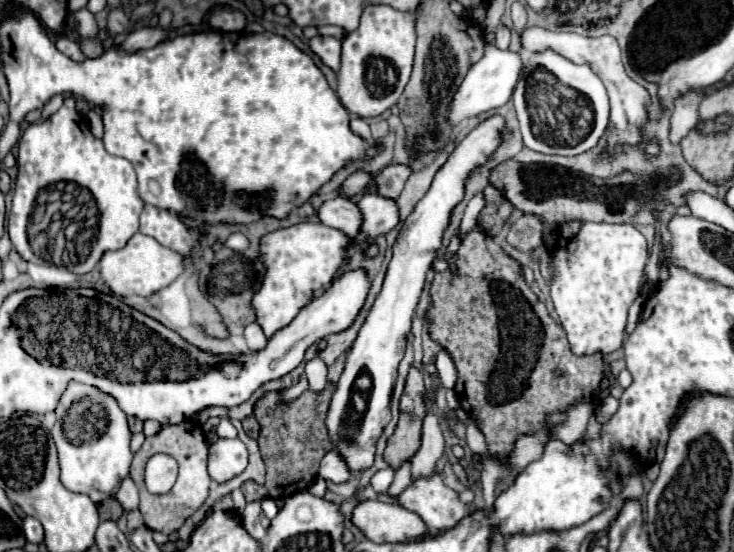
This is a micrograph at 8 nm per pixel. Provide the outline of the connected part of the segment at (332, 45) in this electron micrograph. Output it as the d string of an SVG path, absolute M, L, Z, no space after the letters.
M312 37L308 41L308 47L312 53L316 53L326 67L330 67L334 73L340 69L340 41L334 37Z

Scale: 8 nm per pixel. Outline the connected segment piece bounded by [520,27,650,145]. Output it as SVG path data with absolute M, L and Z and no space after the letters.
M528 27L522 31L520 39L522 39L524 51L542 53L546 49L552 49L558 55L570 59L572 63L588 65L604 81L608 95L610 95L610 125L612 125L612 135L608 139L610 145L618 145L618 143L636 145L636 143L640 143L640 139L642 139L640 125L644 123L644 117L646 117L644 107L646 107L650 95L636 81L626 77L626 73L622 69L622 61L620 61L620 47L614 37L610 37L610 35L586 37L586 35L578 35L578 33L554 33L554 31L546 31L542 27Z

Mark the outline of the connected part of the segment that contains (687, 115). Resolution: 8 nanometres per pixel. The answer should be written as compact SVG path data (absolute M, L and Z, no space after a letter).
M686 93L676 101L672 119L670 119L670 143L680 145L690 129L698 123L698 103L702 93Z

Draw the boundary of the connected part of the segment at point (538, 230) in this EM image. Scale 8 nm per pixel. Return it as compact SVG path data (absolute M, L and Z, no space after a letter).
M524 213L518 221L510 225L506 241L520 251L536 251L540 245L544 245L544 229L540 217L534 213Z

